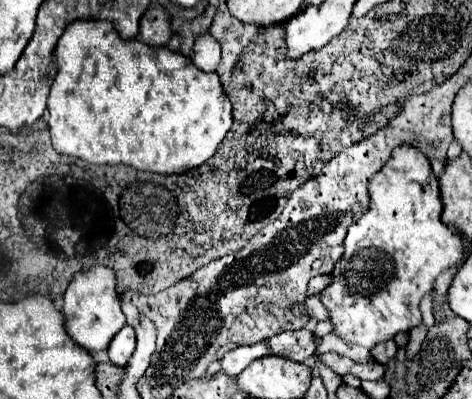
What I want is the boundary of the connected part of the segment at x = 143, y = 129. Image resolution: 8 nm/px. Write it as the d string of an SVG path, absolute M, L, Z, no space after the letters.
M74 20L58 40L58 74L48 94L48 128L60 154L94 164L126 164L158 174L182 174L214 156L232 126L232 104L216 72L202 72L190 58L166 46L148 46L136 38L124 40L110 20Z

